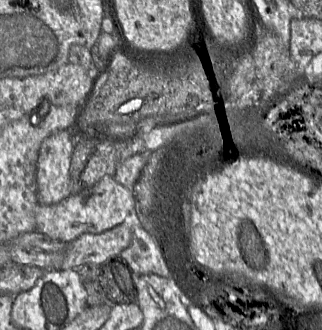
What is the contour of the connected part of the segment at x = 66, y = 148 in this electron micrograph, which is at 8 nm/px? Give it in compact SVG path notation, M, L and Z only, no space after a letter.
M73 130L53 133L41 144L36 171L39 203L57 204L72 194L70 166L76 134Z

